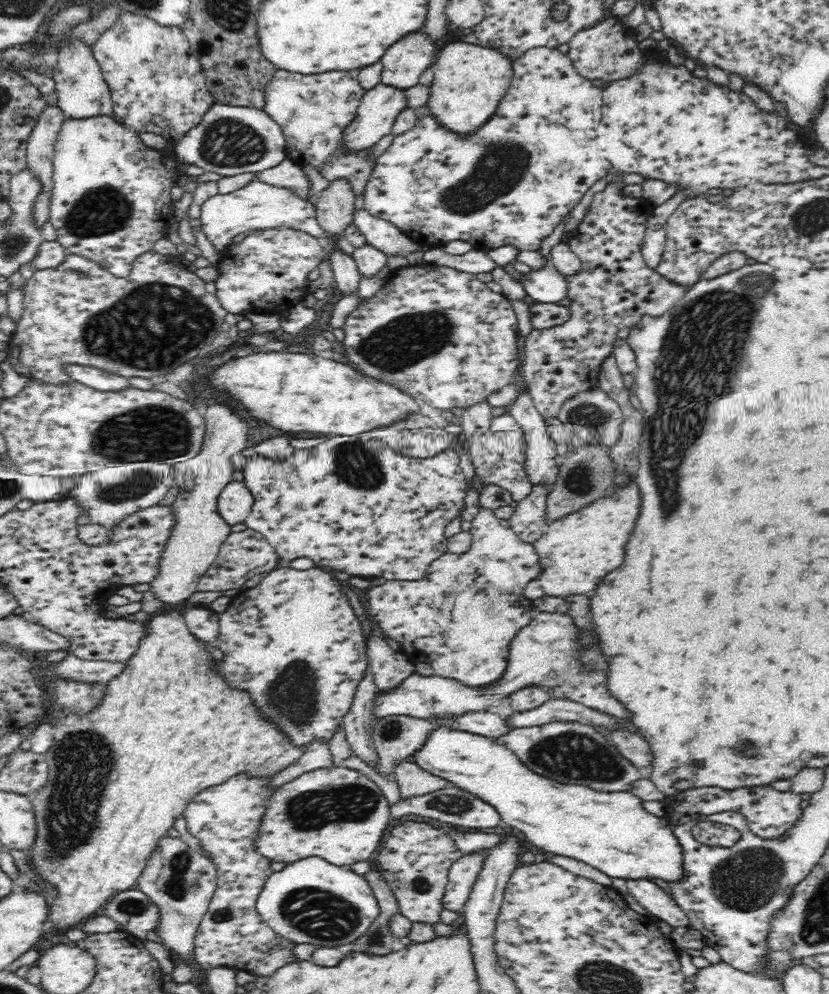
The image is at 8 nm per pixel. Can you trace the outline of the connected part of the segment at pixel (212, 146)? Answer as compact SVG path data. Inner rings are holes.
M216 102L202 116L202 122L186 132L186 136L182 136L178 142L174 141L174 147L168 152L178 164L195 164L208 172L236 176L278 166L287 158L286 143L282 127L266 111Z

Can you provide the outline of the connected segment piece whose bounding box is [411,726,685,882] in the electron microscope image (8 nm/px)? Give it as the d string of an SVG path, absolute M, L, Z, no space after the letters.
M440 726L430 734L428 741L423 745L423 748L416 752L416 755L411 758L411 761L420 766L423 770L434 774L434 776L440 776L444 778L453 785L460 787L467 792L470 792L474 796L478 796L478 799L484 800L487 804L490 804L502 820L502 825L507 824L512 827L520 834L525 834L524 841L527 843L528 848L533 849L539 855L542 854L542 857L549 857L553 855L558 856L569 856L570 858L575 858L580 860L580 862L590 865L592 868L596 868L600 872L606 874L610 878L623 878L624 880L664 880L664 882L678 882L682 880L682 876L685 875L684 871L684 855L682 852L682 845L678 843L676 835L673 833L673 824L664 816L659 817L653 815L646 811L642 807L642 800L638 796L634 796L632 792L599 792L593 788L580 786L578 784L562 784L554 780L550 780L544 776L540 776L537 773L530 771L530 768L526 767L522 761L518 759L518 756L515 756L508 748L496 743L496 740L479 736L470 732L458 731L458 729L450 729L447 726Z

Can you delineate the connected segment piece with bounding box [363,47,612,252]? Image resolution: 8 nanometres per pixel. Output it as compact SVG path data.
M547 47L532 48L513 61L513 77L506 94L502 96L494 116L486 120L486 124L482 124L476 132L470 132L468 136L458 136L444 128L430 114L417 119L416 124L408 132L395 136L391 146L374 160L372 172L366 183L363 209L376 218L391 222L421 246L442 247L452 240L465 240L472 244L472 248L484 252L508 244L516 246L520 251L538 251L542 240L552 234L560 220L580 202L586 191L600 178L610 174L612 166L604 156L597 138L601 106L604 104L602 92L602 88L594 86L590 79L578 74L567 54Z

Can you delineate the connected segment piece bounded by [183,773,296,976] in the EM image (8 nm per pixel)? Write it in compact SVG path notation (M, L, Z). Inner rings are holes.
M248 773L232 776L222 784L202 790L184 811L187 830L209 852L206 857L215 865L218 876L216 890L197 928L192 950L193 960L204 970L230 966L238 971L266 976L272 975L282 964L296 962L292 944L268 928L256 910L258 895L268 877L274 874L270 869L272 862L256 855L254 846L266 804L276 790L267 787L271 778Z

